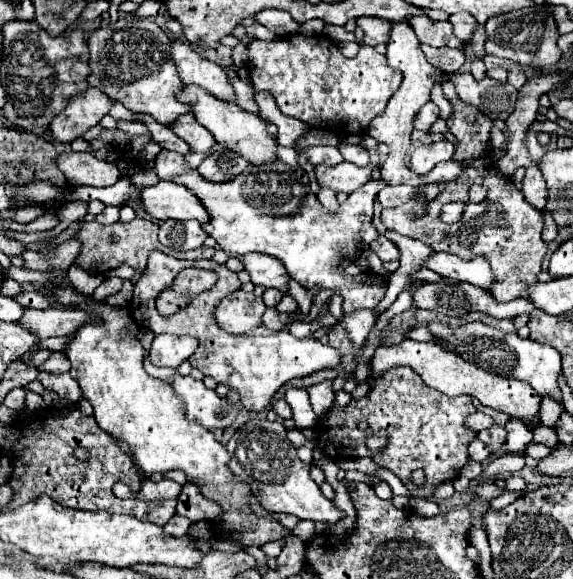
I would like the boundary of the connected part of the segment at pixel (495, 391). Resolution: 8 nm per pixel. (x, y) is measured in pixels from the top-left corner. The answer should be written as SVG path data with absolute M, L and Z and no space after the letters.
M405 338L399 344L391 344L391 346L381 344L375 350L373 358L371 358L371 374L373 374L373 378L379 378L387 370L399 368L399 366L413 368L423 378L423 382L427 382L427 386L431 386L431 388L435 388L435 390L439 390L439 392L443 392L447 396L459 396L459 394L473 396L473 398L481 400L481 404L491 406L491 408L501 410L501 412L507 412L509 416L517 416L519 420L523 420L523 424L533 428L531 420L539 412L541 398L533 392L533 388L529 384L523 384L523 382L513 380L513 378L503 378L503 376L485 372L479 366L475 366L473 362L463 360L455 352L447 352L441 346L431 344L431 342L415 342L415 340L409 340L409 338Z

